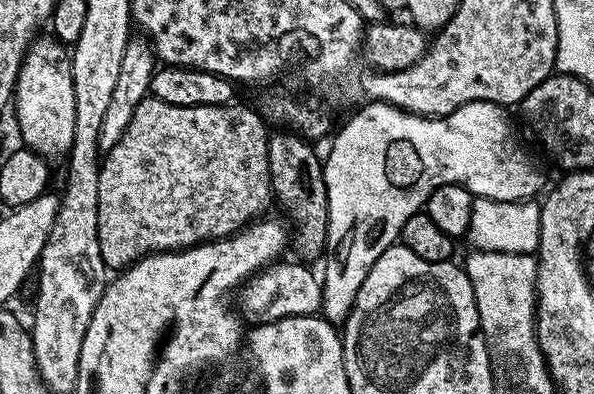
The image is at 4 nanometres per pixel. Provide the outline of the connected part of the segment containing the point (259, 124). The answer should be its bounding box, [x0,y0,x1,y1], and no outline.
[98,96,272,272]

